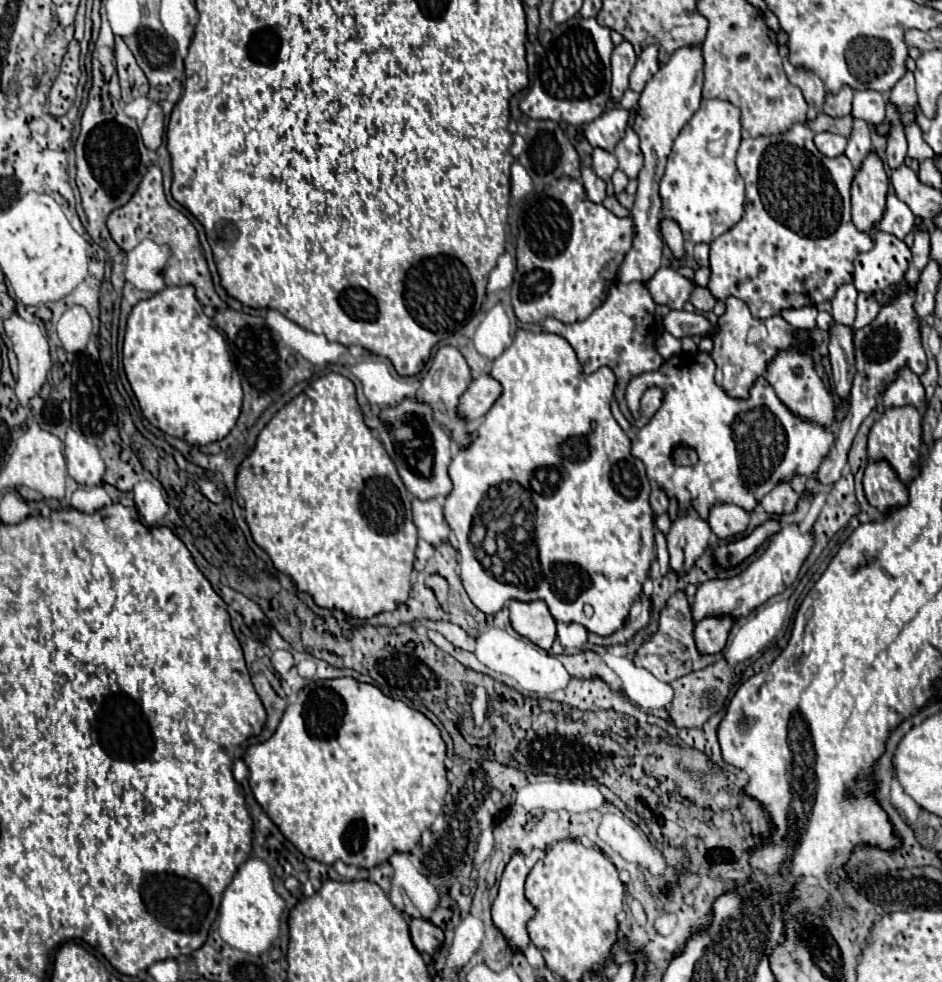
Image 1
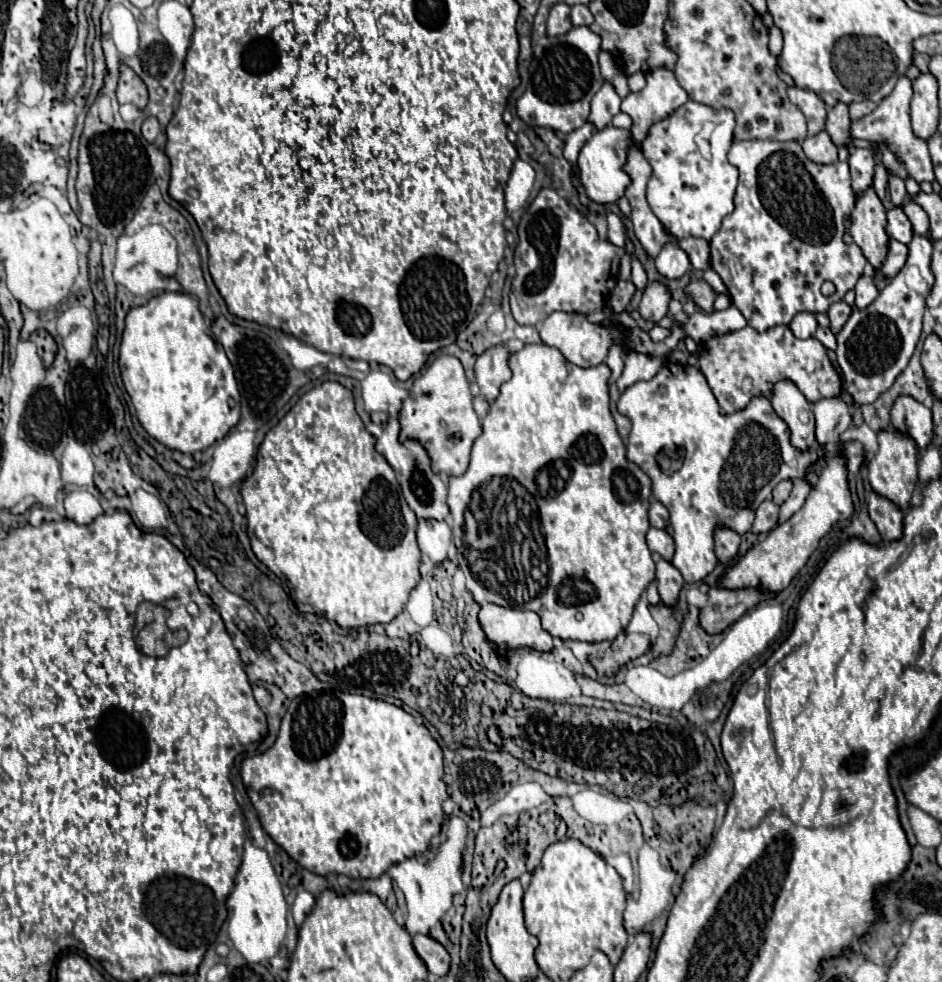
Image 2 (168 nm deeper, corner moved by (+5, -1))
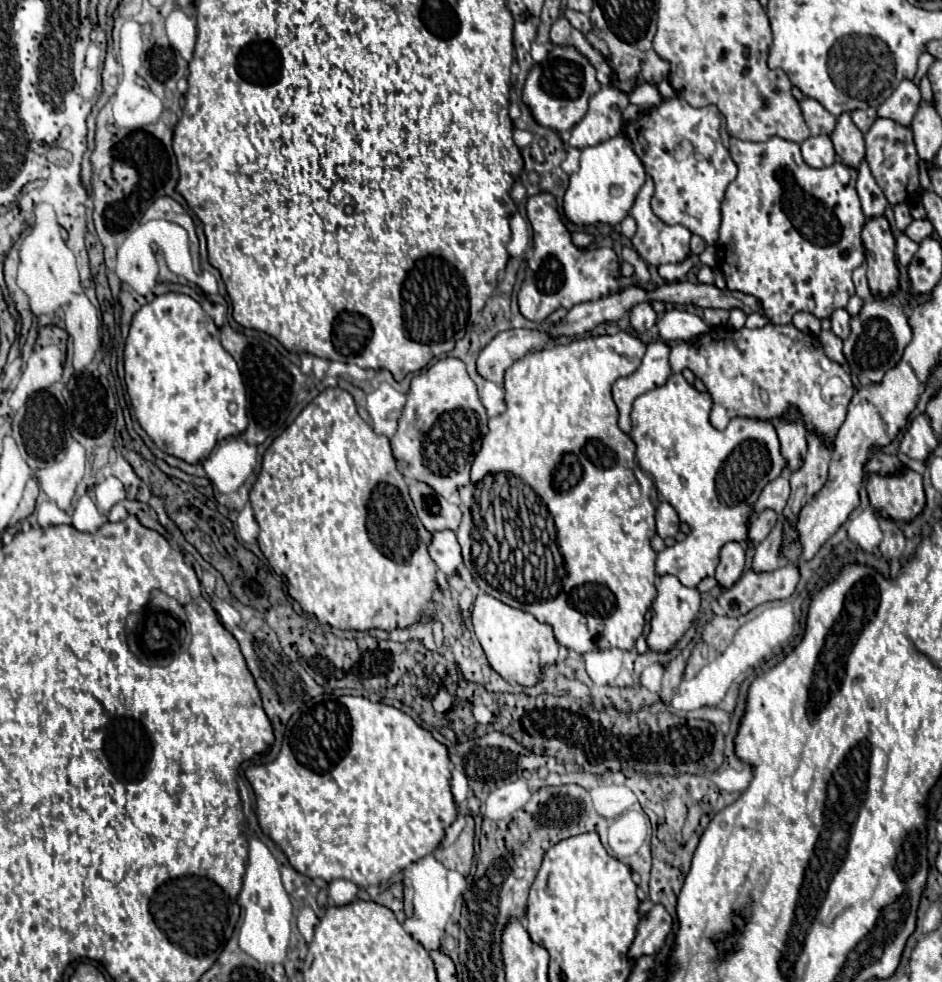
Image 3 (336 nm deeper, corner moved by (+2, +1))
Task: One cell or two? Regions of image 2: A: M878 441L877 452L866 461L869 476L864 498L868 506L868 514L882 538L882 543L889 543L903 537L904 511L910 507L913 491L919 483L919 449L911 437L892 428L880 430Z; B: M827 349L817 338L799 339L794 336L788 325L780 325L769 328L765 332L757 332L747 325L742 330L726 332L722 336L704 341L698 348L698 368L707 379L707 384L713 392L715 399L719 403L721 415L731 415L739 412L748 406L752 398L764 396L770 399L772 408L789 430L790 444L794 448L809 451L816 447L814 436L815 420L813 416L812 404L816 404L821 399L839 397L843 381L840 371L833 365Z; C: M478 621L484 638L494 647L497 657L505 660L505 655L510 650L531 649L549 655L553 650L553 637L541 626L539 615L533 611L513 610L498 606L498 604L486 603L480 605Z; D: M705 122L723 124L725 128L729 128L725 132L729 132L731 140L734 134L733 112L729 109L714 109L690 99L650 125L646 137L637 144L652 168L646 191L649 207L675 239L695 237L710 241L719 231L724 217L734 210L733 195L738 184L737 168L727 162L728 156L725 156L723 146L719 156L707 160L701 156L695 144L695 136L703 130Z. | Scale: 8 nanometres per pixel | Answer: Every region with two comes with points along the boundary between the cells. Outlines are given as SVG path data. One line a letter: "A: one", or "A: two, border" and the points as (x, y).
A: two, border (867, 487), (886, 497), (903, 511)
B: two, border (770, 398), (772, 387), (780, 379), (788, 379), (811, 404)
C: one
D: one

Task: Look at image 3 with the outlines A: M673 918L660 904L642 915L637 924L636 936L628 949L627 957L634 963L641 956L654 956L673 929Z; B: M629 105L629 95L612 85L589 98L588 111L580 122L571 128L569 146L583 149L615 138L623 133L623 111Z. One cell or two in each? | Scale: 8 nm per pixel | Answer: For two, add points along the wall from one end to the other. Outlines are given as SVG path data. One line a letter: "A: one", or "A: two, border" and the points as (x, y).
A: one
B: one

